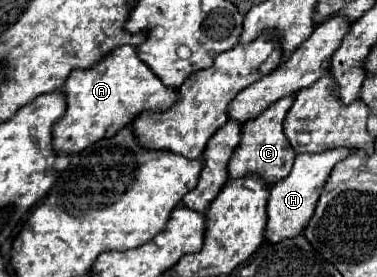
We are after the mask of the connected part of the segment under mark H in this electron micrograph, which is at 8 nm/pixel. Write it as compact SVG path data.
M329 148L329 150L323 150L319 154L299 154L295 158L295 164L289 172L287 178L275 182L271 186L271 196L269 196L269 204L267 204L267 216L269 216L269 222L267 222L267 240L269 242L279 242L279 240L285 240L285 238L291 238L295 234L301 234L307 226L307 222L311 220L311 214L315 212L315 202L319 200L319 194L333 170L333 166L347 158L351 154L351 148Z

